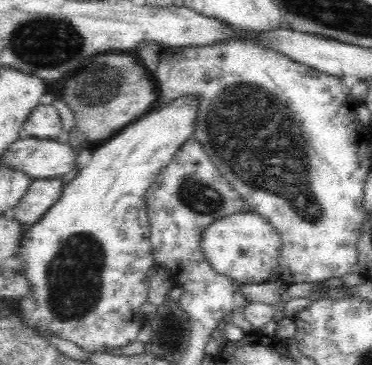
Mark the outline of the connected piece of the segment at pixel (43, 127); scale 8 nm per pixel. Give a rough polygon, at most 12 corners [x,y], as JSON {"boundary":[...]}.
{"boundary":[[51,103],[31,110],[18,139],[56,140],[62,119]]}

